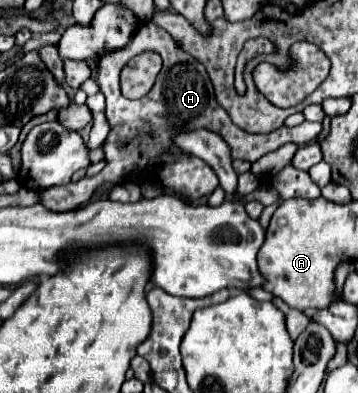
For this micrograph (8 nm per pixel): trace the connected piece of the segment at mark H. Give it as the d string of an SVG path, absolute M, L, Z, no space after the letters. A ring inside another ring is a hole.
M143 22L139 32L135 34L135 38L131 40L131 44L125 46L123 50L111 52L99 60L97 82L107 100L105 116L111 126L111 132L103 144L107 166L99 174L95 174L91 178L85 176L75 184L41 190L41 202L49 210L55 210L55 212L73 210L73 208L81 206L83 202L89 202L95 188L101 186L103 182L121 184L125 178L141 178L143 182L157 182L163 188L169 188L175 194L179 194L185 202L195 202L201 196L209 196L219 186L219 178L211 170L211 166L207 166L197 156L191 156L191 154L175 156L169 150L171 146L175 146L173 136L181 134L181 132L193 132L193 130L201 130L201 128L211 130L229 144L233 160L249 160L249 162L259 160L261 156L277 150L285 142L293 142L297 146L309 144L321 132L321 122L303 122L293 128L281 126L269 134L249 134L249 132L237 128L229 120L229 114L217 104L215 94L213 94L213 84L211 84L203 64L197 62L187 52L183 52L181 48L177 48L173 36L169 36L167 30L155 26L153 22ZM147 50L155 50L161 54L163 68L155 80L155 86L149 90L149 94L145 94L139 100L129 100L121 94L121 88L119 88L119 68L123 68L125 62L131 60L133 56ZM165 156L175 158L175 162L163 162Z

